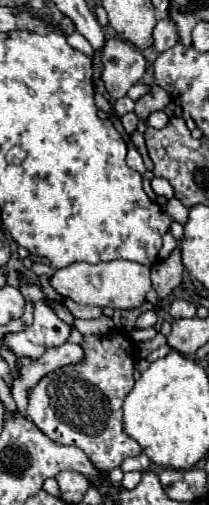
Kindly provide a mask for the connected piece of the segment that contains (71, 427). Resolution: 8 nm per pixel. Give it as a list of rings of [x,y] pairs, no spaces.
[[[121,331],[85,337],[81,345],[87,353],[87,361],[67,365],[45,375],[29,395],[27,413],[51,441],[83,449],[99,469],[109,473],[127,457],[141,453],[139,443],[123,431],[121,415],[121,405],[133,389],[135,347],[133,341]]]

